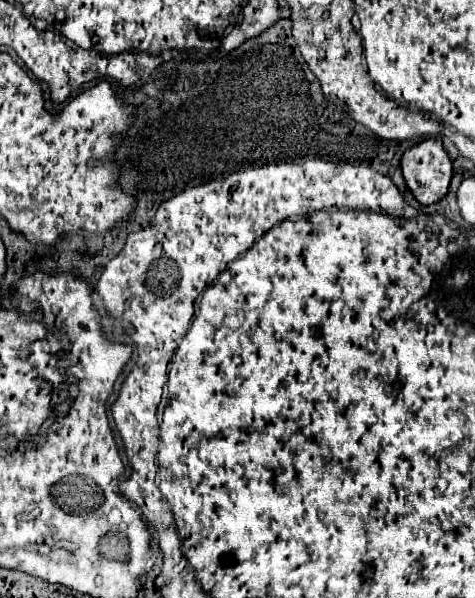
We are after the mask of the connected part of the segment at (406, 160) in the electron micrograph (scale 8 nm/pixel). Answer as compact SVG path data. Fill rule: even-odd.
M427 138L407 150L401 158L401 170L417 202L429 206L447 196L453 166L439 138Z

